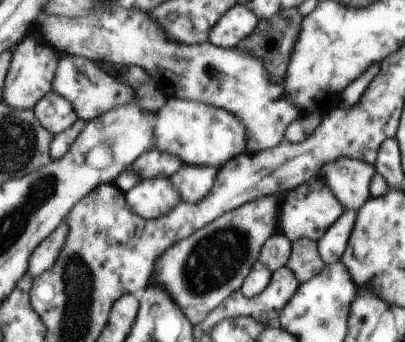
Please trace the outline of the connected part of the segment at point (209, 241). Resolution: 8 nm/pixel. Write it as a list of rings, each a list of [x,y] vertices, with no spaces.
[[[267,196],[247,202],[211,220],[190,237],[175,242],[156,260],[149,284],[160,287],[188,322],[192,326],[198,325],[220,302],[239,290],[251,272],[254,260],[259,258],[258,252],[274,232],[276,214],[276,200],[273,196]]]

